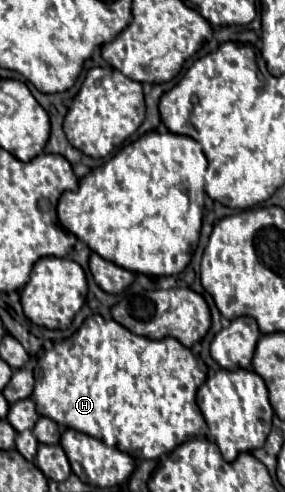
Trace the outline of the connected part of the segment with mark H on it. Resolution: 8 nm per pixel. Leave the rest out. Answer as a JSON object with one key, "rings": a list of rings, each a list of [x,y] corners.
{"rings":[[[93,314],[71,338],[39,356],[35,366],[33,400],[37,404],[37,412],[55,420],[59,426],[75,428],[103,440],[107,446],[119,448],[133,458],[153,460],[171,452],[185,440],[207,432],[207,424],[195,402],[197,388],[203,384],[203,380],[205,372],[201,372],[199,360],[195,362],[191,350],[179,340],[149,340],[129,332],[115,320],[103,320],[99,314]]]}

